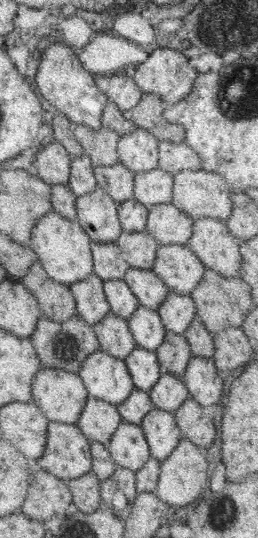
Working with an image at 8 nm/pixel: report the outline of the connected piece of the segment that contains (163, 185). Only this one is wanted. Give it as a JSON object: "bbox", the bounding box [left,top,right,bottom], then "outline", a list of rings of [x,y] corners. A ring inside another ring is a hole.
{"bbox":[133,168,173,208],"outline":[[[162,168],[137,173],[134,175],[133,192],[135,199],[147,208],[172,203],[173,201],[173,175]]]}

